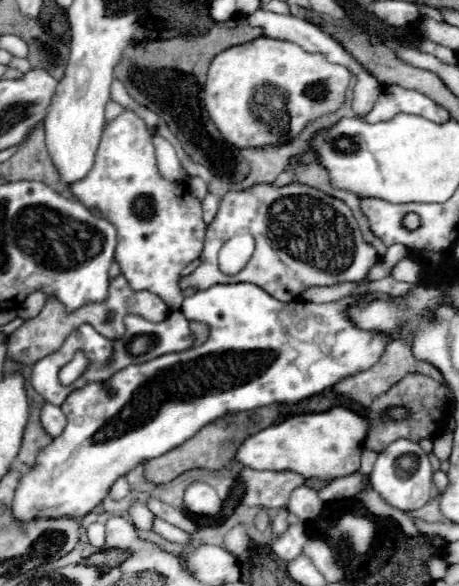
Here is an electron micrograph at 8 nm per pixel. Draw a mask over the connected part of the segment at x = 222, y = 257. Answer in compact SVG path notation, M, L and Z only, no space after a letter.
M237 234L237 236L233 236L229 242L225 242L225 246L219 252L219 270L227 272L227 274L229 272L233 274L233 270L241 268L239 260L245 258L245 256L249 258L253 254L253 248L255 248L255 242L253 242L251 234Z

